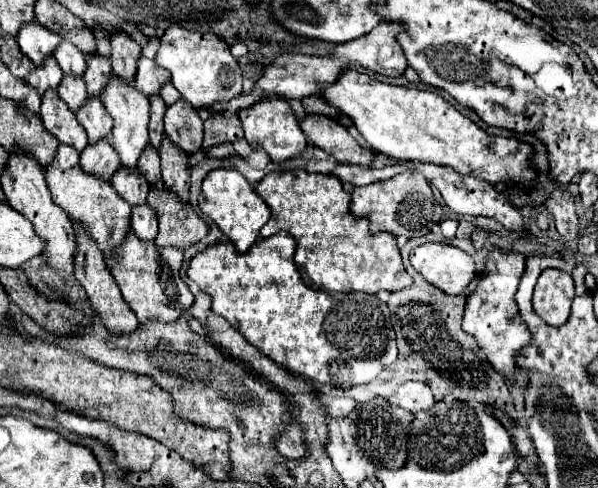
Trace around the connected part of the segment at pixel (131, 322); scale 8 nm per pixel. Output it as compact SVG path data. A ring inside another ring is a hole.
M75 225L75 233L77 233L77 261L75 261L75 279L83 285L83 289L87 291L89 303L93 307L93 311L99 315L101 323L105 325L105 329L111 335L131 335L133 331L139 329L139 321L135 317L135 313L129 309L129 305L125 305L117 283L113 281L111 271L107 269L105 261L101 261L101 253L97 253L97 245L93 245L93 241L89 241L85 237L85 233L81 233L81 229L77 229Z

